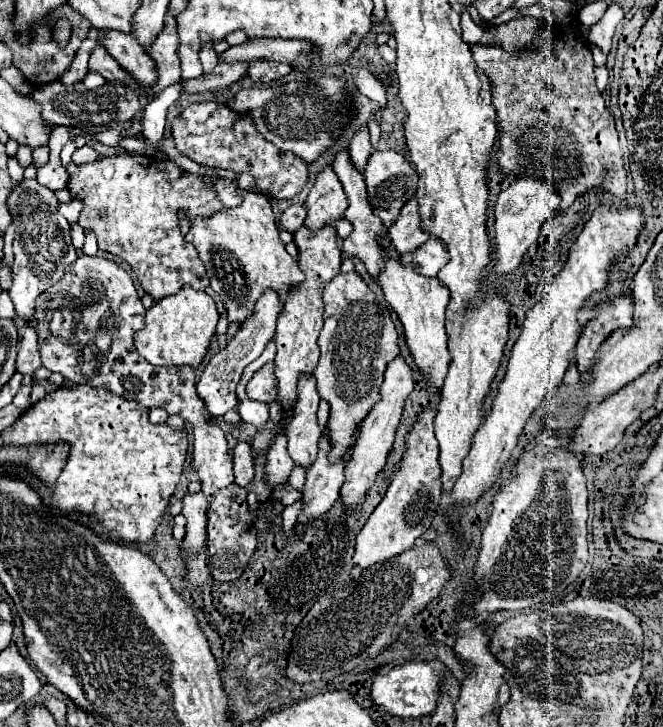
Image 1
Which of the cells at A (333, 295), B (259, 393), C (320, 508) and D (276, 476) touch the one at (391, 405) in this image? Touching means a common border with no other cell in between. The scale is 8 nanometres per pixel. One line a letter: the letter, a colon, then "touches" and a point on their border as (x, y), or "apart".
A: touches (379, 389)
B: apart
C: touches (343, 479)
D: apart

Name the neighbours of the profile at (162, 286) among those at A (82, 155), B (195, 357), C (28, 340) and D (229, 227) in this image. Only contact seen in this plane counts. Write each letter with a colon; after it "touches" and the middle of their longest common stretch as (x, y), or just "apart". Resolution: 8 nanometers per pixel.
A: touches (86, 162)
B: touches (179, 289)
C: apart
D: touches (198, 257)

